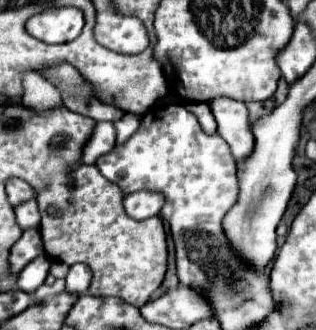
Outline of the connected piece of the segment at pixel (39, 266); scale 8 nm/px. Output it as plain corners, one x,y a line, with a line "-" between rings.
37,256
33,262
29,262
21,272
19,272
19,278
17,278
17,288
27,292
27,294
33,294
47,278
49,274
49,266
51,266
51,258
49,256

